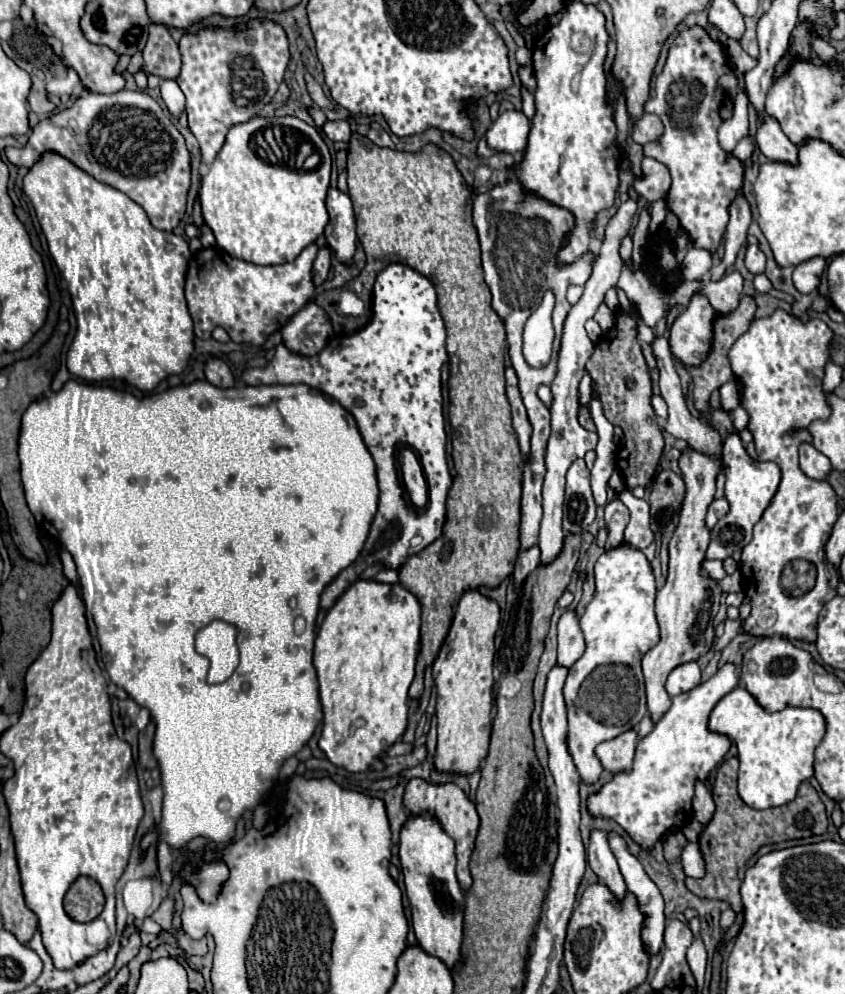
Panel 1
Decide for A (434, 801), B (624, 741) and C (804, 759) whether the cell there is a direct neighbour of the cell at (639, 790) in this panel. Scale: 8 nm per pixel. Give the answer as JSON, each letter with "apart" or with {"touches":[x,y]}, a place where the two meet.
{"A":"apart","B":{"touches":[631,762]},"C":{"touches":[711,712]}}

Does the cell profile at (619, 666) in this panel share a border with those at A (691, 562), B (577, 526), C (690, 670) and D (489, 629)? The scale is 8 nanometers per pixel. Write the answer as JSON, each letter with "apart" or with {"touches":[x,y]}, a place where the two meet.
{"A":{"touches":[650,649]},"B":"apart","C":"apart","D":"apart"}

